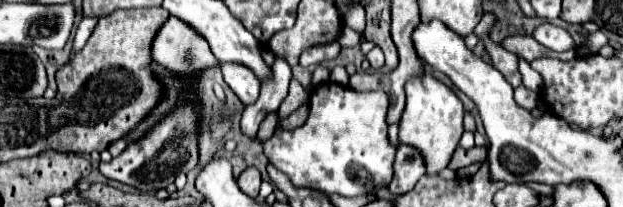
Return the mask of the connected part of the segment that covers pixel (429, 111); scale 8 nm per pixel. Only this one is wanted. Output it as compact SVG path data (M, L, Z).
M429 74L409 80L405 84L405 92L407 92L407 106L399 120L399 140L401 144L415 146L423 154L427 162L427 174L433 176L449 164L461 140L465 108L449 86L445 86L441 80Z

